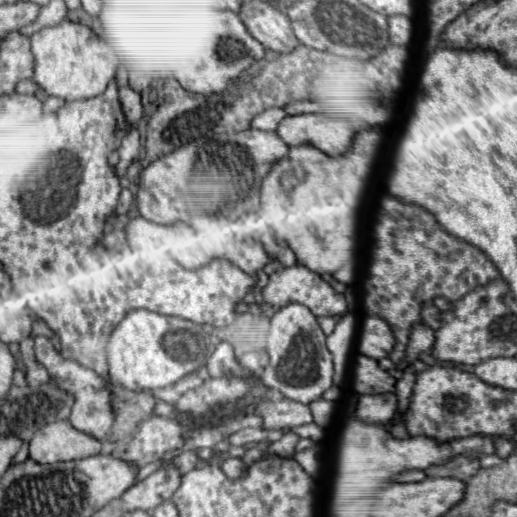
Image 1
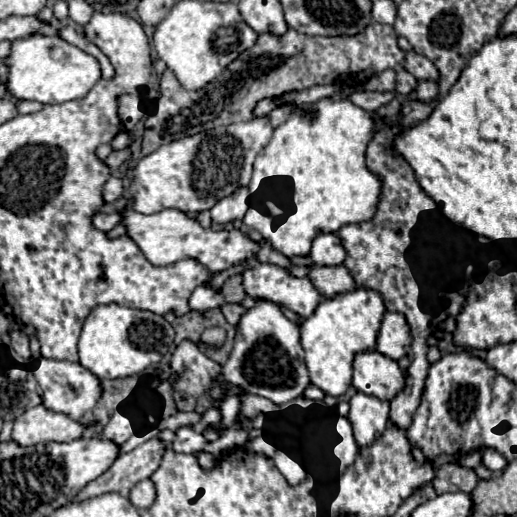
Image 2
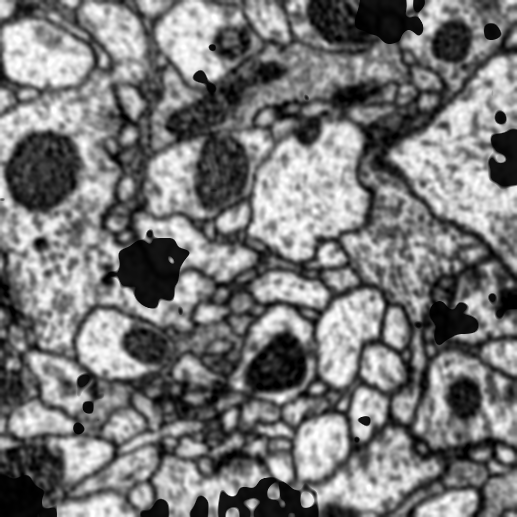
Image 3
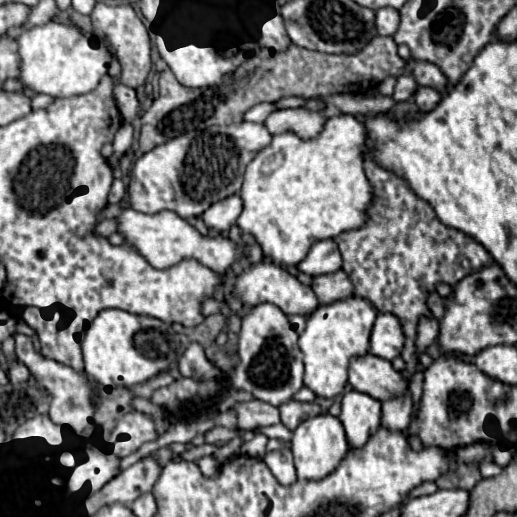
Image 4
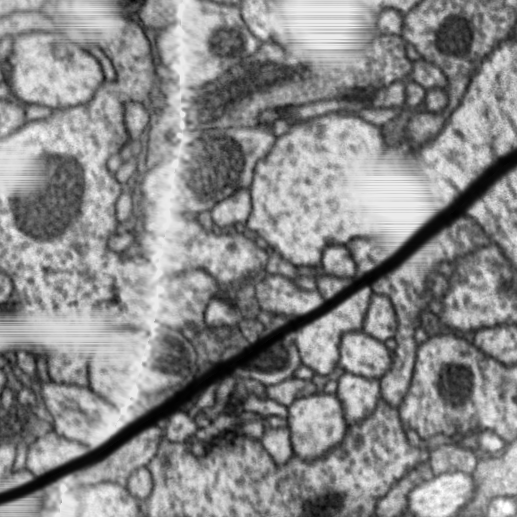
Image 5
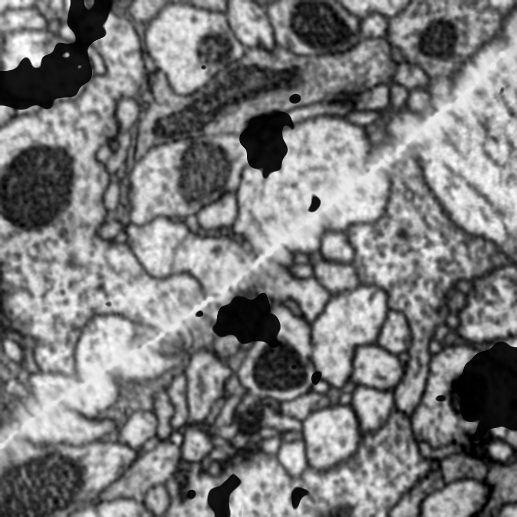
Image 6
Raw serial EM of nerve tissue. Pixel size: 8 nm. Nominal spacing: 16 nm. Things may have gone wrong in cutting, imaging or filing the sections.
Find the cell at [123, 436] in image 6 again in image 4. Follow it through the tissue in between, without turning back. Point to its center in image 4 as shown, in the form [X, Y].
[134, 428]

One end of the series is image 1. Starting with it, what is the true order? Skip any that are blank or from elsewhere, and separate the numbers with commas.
1, 4, 3, 2, 5, 6

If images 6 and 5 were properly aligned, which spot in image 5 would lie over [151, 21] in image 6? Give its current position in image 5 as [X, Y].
[164, 27]

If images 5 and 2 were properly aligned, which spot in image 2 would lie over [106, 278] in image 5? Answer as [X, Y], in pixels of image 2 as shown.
[92, 256]

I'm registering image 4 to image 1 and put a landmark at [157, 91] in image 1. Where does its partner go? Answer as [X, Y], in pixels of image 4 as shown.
[152, 86]

